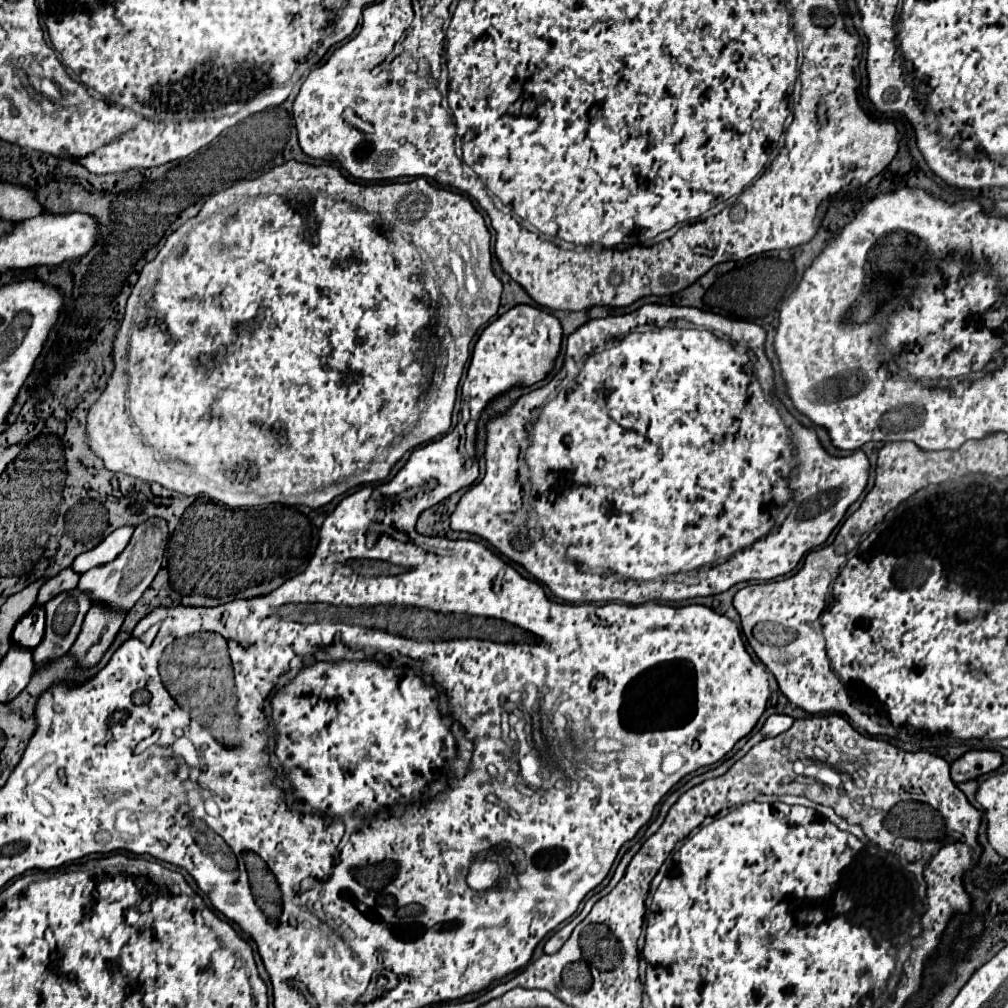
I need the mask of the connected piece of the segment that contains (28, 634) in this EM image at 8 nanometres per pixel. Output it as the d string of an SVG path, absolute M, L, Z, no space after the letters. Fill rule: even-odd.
M33 608L29 616L23 616L15 626L11 636L13 644L33 650L43 638L43 628L45 628L45 612L43 608Z

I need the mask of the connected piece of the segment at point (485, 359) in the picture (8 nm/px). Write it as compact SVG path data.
M525 304L507 310L481 332L461 388L462 395L470 398L470 417L476 417L476 431L480 413L491 400L517 386L533 386L553 370L561 350L561 340L563 330L559 320L541 308Z

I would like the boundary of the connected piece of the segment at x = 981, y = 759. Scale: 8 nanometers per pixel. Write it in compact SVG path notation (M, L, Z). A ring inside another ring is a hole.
M969 750L951 764L951 780L955 784L973 780L981 774L997 770L1001 762L1003 758L995 750Z

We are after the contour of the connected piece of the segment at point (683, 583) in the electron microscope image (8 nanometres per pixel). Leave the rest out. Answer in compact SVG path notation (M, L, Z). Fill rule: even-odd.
M647 304L631 314L609 316L607 320L591 319L571 334L567 342L567 354L578 363L595 348L609 346L597 350L599 354L591 354L573 384L561 388L559 394L537 412L531 424L531 446L527 425L533 420L532 410L542 407L555 392L566 376L565 369L547 386L524 394L504 414L487 424L485 478L459 500L451 516L453 530L485 538L565 602L675 602L721 594L739 582L775 580L789 574L809 550L829 538L847 508L867 486L869 460L861 450L845 458L827 454L811 428L801 426L782 402L777 401L777 412L765 398L773 388L773 370L763 352L765 330L757 324L727 320L721 314L695 308ZM681 318L689 324L697 324L697 328L659 328ZM735 344L745 346L757 358L759 382L747 374L749 356L745 348L737 348ZM523 452L531 470L533 508L537 508L541 530L515 524L515 514L521 510L523 498L519 484L519 461L524 457ZM792 498L795 506L787 512L785 520L777 524L775 514ZM691 574L695 574L697 580L689 582L683 578Z

